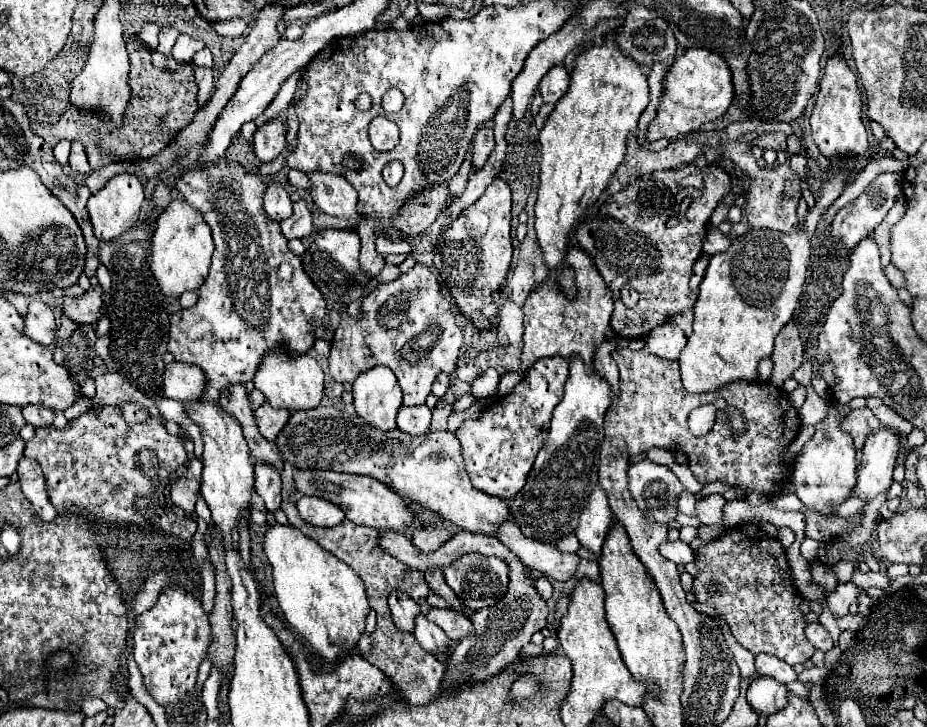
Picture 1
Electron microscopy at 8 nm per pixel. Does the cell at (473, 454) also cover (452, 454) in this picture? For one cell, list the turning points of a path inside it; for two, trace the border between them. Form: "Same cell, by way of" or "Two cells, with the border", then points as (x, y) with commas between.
Two cells, with the border (456, 434), (462, 446), (464, 467), (468, 472), (472, 485), (488, 495), (507, 500)

